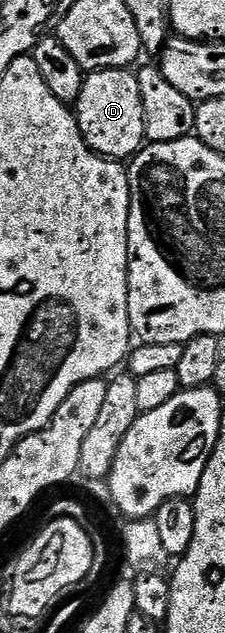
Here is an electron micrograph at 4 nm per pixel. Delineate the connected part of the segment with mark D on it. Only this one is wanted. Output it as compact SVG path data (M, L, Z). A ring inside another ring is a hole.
M116 67L88 72L75 104L75 114L85 144L105 159L129 161L146 146L143 97L132 70Z

